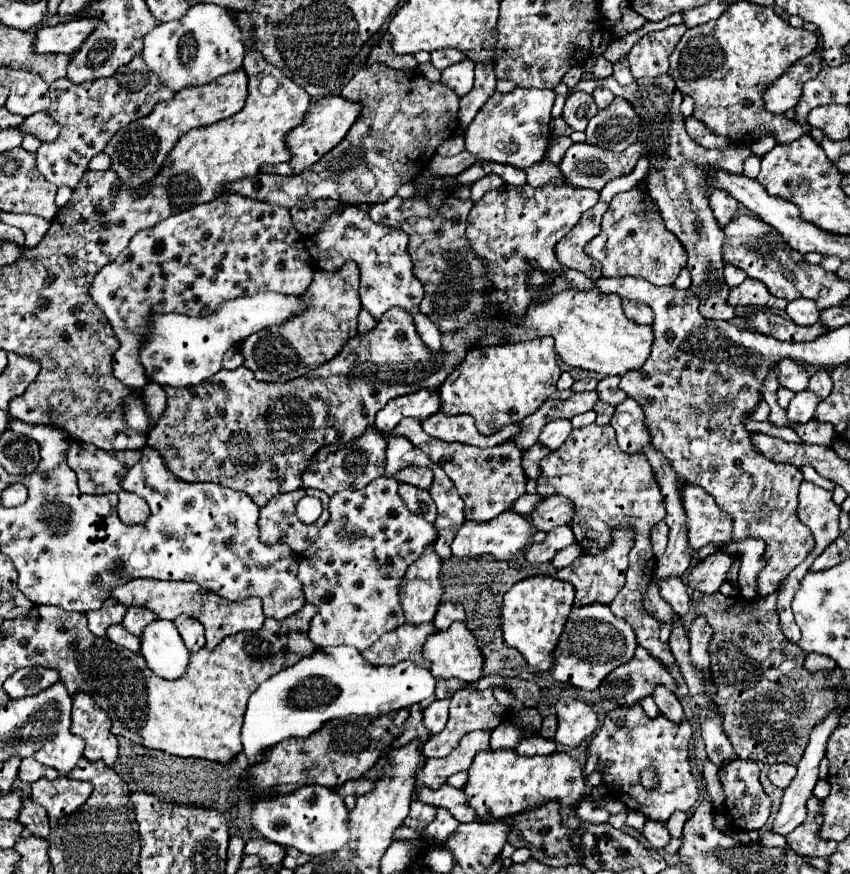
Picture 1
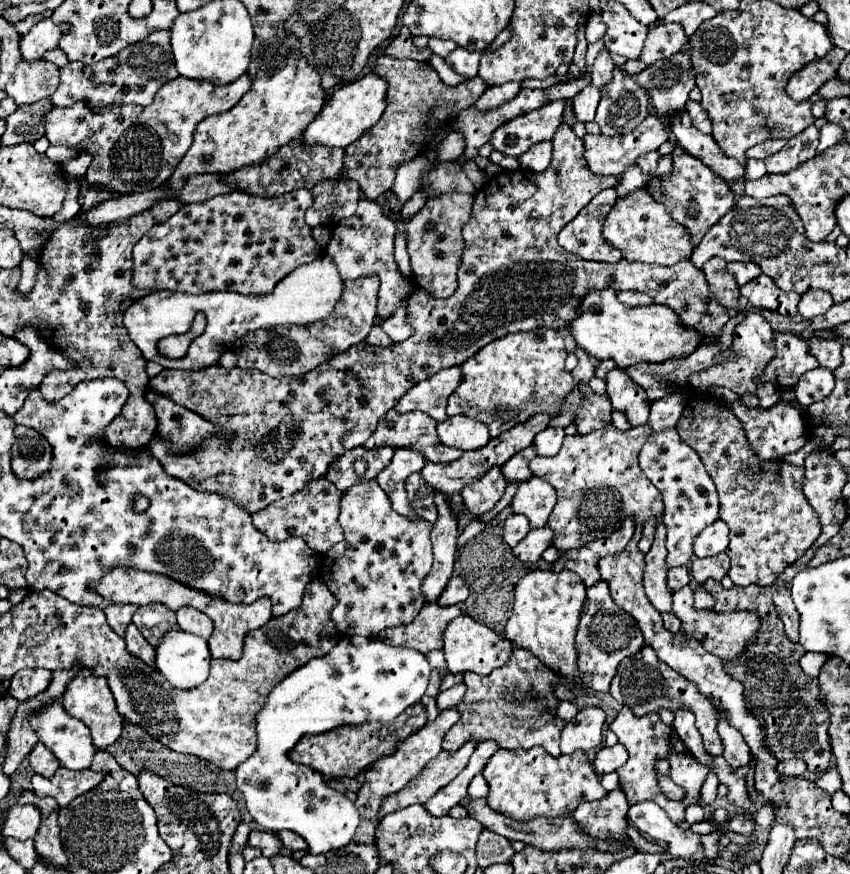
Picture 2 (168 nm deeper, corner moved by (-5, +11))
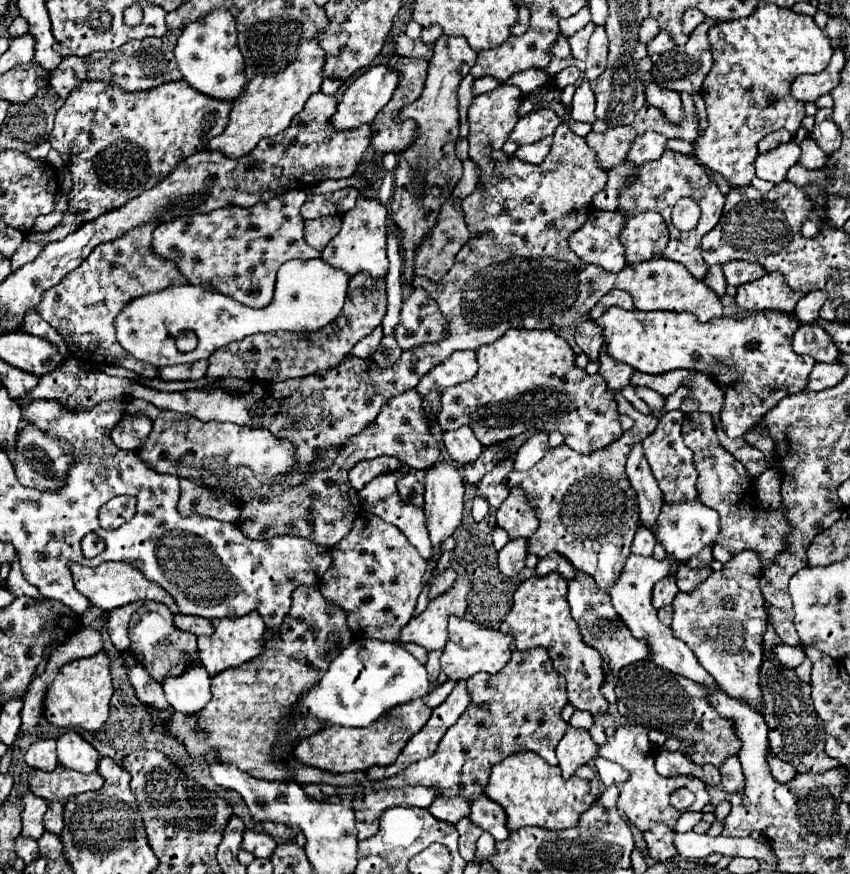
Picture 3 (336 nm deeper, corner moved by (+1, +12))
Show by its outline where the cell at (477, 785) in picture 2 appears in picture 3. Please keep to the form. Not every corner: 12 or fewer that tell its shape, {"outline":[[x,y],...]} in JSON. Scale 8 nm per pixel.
{"outline":[[486,799],[472,801],[470,819],[496,841],[510,835],[502,807]]}

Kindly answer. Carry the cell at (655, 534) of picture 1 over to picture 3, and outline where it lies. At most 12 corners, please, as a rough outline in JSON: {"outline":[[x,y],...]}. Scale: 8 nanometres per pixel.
{"outline":[[638,527],[632,553],[650,557],[654,549],[654,533]]}

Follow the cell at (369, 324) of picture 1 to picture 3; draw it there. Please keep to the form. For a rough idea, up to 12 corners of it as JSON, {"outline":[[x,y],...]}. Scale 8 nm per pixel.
{"outline":[[384,335],[374,361],[380,367],[392,367],[400,359],[392,335]]}

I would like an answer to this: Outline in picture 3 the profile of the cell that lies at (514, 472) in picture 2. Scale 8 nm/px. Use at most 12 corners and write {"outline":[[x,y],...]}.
{"outline":[[504,459],[478,481],[484,499],[498,509],[508,497],[504,483],[514,461]]}

